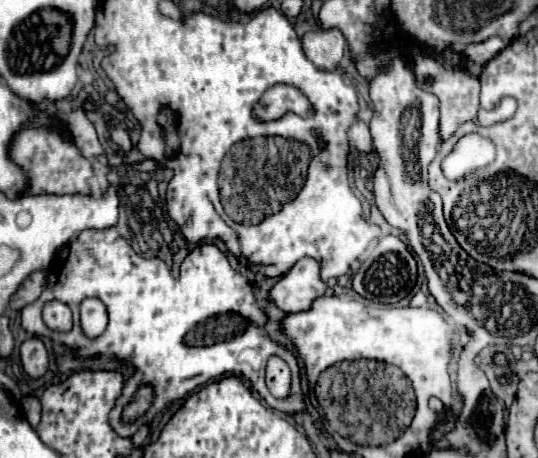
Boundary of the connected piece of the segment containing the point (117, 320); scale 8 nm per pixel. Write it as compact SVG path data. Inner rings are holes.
M90 228L80 232L76 240L66 244L56 254L48 268L46 288L34 304L28 304L22 310L22 322L26 322L28 328L38 328L38 324L44 322L42 306L50 300L68 304L74 314L74 328L70 332L52 332L62 344L76 348L80 356L104 354L110 358L124 358L134 364L136 374L128 380L126 394L134 394L146 384L154 388L156 406L150 406L138 420L132 422L132 428L136 430L142 424L152 422L152 418L166 404L184 398L196 386L224 374L246 376L274 410L286 414L306 410L296 356L264 334L262 328L268 322L268 316L258 306L252 284L246 276L232 270L226 254L214 244L203 243L190 251L181 265L180 278L175 279L170 276L170 268L160 260L150 260L136 254L126 238L120 236L108 244L102 230ZM84 298L98 298L104 302L110 320L104 336L84 336L78 314L78 306ZM246 350L256 352L256 358L260 360L258 366L244 358ZM270 354L278 354L292 368L294 392L286 402L274 398L264 384L264 368Z

